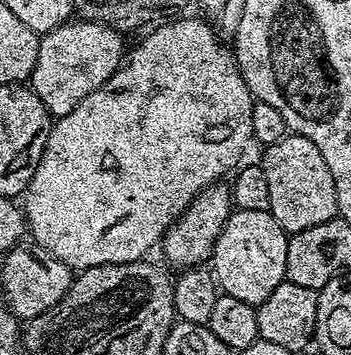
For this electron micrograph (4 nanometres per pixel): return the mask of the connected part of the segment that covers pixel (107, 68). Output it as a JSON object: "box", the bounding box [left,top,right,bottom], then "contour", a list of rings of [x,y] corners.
{"box":[28,18,127,118],"contour":[[[81,18],[71,19],[56,30],[45,33],[38,42],[38,57],[28,84],[44,102],[51,117],[57,118],[76,110],[88,94],[100,90],[112,74],[121,68],[127,55],[127,45],[122,45],[123,33]]]}

